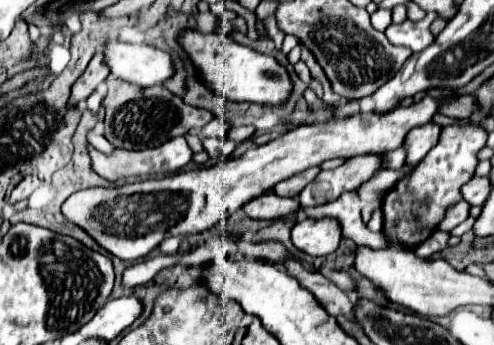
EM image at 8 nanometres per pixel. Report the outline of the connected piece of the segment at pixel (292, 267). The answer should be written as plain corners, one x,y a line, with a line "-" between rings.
287,257
281,263
281,267
291,277
295,277
303,289
311,291
315,295
315,299
319,303
323,303
323,307
329,311
329,315
333,315
333,317
345,315
347,319
353,319
353,315
351,315
353,313
353,303
351,303
349,295
345,295
335,283
325,279
321,273
303,269
303,265
293,257

